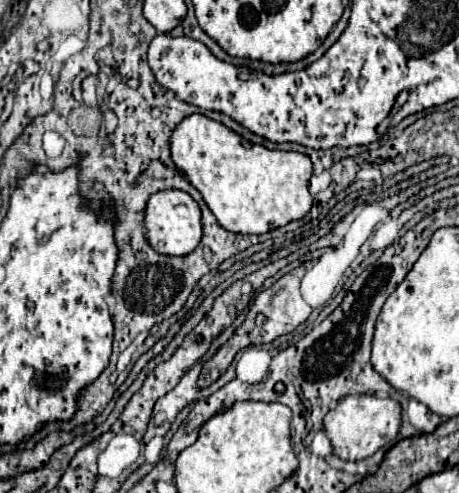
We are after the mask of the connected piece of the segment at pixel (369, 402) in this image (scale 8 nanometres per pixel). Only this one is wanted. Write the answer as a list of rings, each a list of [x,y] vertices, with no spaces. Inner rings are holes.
[[[347,395],[335,409],[325,415],[325,431],[331,439],[333,453],[343,461],[359,461],[371,457],[377,449],[395,441],[401,429],[401,405],[391,397],[379,399],[375,395]]]

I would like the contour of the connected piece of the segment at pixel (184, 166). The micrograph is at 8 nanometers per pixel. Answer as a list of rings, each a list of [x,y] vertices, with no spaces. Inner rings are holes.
[[[189,115],[175,127],[171,157],[185,179],[203,195],[219,225],[231,233],[267,233],[305,217],[313,205],[307,189],[313,167],[307,155],[245,145],[237,133],[205,115]]]

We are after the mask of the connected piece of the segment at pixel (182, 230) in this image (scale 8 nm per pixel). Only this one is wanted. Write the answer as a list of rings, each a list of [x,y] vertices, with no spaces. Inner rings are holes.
[[[165,189],[153,193],[145,207],[143,225],[149,245],[161,255],[187,255],[201,241],[201,211],[199,205],[185,191]]]

